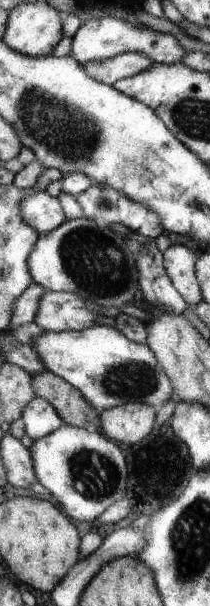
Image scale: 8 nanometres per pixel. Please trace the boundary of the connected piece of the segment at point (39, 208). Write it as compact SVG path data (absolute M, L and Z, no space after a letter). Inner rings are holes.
M46 190L33 193L21 202L21 217L39 235L47 235L67 222L59 197L50 196Z

